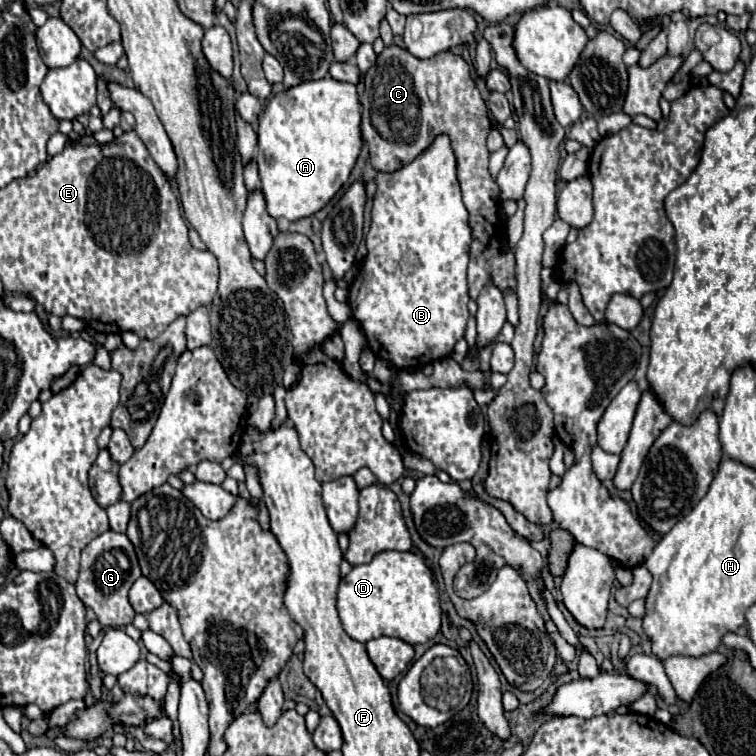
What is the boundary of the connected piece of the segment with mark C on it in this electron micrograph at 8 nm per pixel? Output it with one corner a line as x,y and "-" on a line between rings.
385,47
385,51
377,57
377,63
365,73
365,95
361,97
361,105
363,105
363,123
361,123
361,131
363,131
363,139
367,141
369,145
369,153
371,153
371,163
373,163
373,169
375,171
385,171
385,173
391,173
391,171
397,171
403,167
405,161
413,161
415,157
419,157
423,151
427,151
431,147
431,143
439,137
439,135
449,135
449,141
451,141
451,149
455,153
455,161
457,161
457,179
459,179
459,185
461,185
461,193
463,193
463,203
469,211
469,227
471,227
471,235
473,235
473,241
471,241
471,251
469,251
469,297
471,299
477,299
479,297
479,291
487,285
487,283
493,283
501,293
507,293
507,291
515,291
515,249
507,245
507,239
505,239
505,221
499,213
499,187
495,183
495,179
491,177
487,165
489,165
489,151
487,151
487,145
485,145
485,139
491,131
491,117
489,117
489,109
485,105
485,101
481,99
471,75
469,75
469,65
463,61
461,55
453,55
451,51
447,53
439,53
431,59
417,59
413,57
407,49
401,49
401,47

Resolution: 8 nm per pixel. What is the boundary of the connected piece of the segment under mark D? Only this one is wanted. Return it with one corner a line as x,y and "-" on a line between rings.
379,551
369,563
355,565
341,577
337,611
347,635
361,643
389,635
417,645
431,641
441,629
439,591
423,557
413,551

